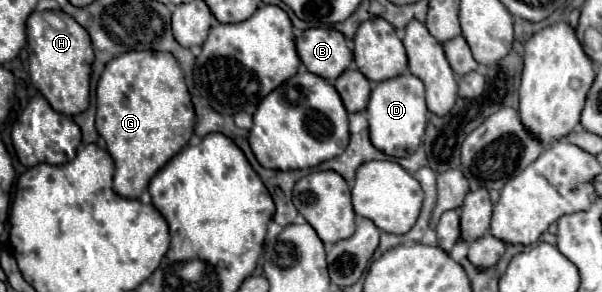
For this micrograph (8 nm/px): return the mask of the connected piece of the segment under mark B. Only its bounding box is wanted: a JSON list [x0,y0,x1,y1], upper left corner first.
[295,28,353,80]

